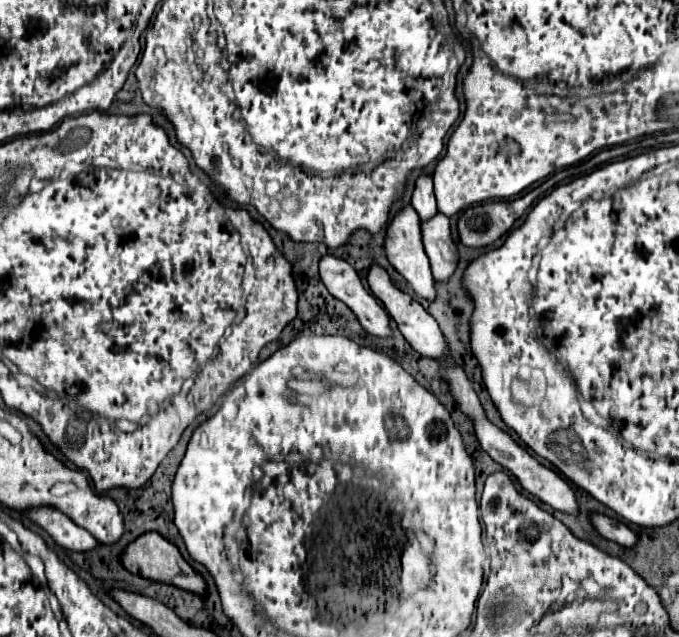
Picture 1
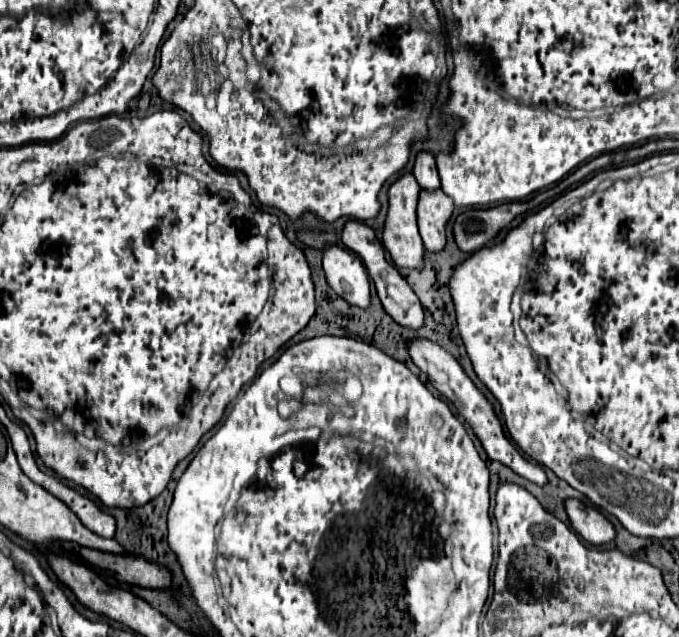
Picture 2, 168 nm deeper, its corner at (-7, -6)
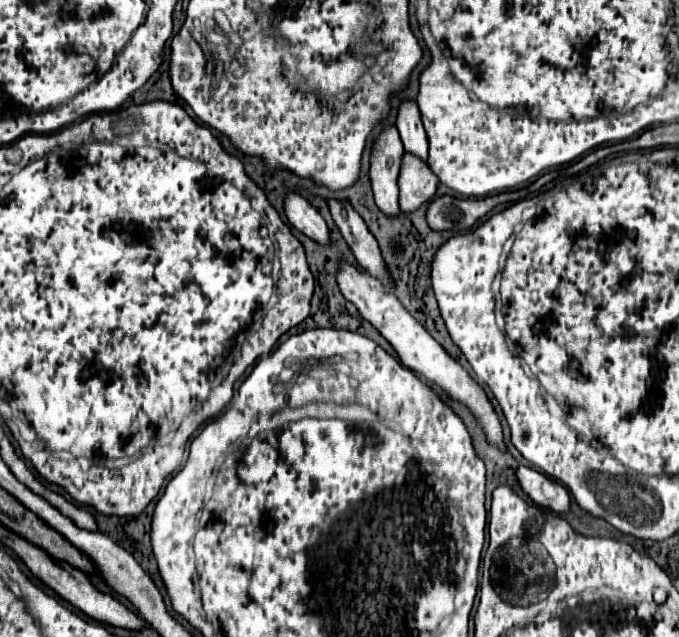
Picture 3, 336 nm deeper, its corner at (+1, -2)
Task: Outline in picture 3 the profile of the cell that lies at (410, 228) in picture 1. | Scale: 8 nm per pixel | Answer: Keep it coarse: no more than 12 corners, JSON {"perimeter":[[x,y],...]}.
{"perimeter":[[396,128],[376,138],[370,180],[376,206],[400,214],[404,148]]}

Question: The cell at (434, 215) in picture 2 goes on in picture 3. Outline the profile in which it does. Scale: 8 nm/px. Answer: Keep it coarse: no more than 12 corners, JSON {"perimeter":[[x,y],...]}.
{"perimeter":[[412,154],[402,158],[400,208],[434,200],[438,178]]}

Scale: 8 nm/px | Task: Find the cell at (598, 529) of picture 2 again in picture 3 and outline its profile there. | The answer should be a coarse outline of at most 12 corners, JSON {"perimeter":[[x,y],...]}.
{"perimeter":[[518,466],[522,490],[544,508],[570,512],[570,494],[552,476]]}

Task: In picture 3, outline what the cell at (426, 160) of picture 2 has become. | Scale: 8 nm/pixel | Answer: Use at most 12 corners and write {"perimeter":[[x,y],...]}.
{"perimeter":[[414,102],[400,104],[396,128],[404,150],[428,158],[428,140]]}

